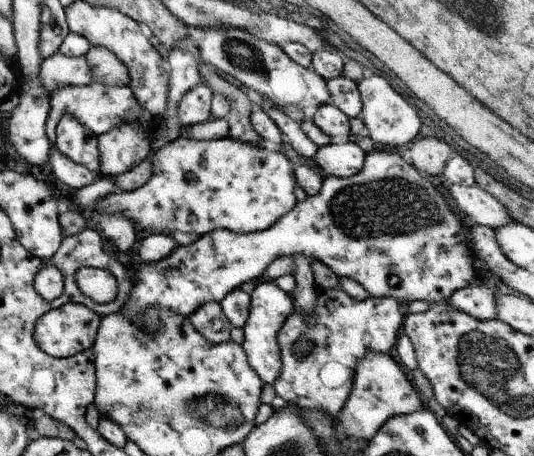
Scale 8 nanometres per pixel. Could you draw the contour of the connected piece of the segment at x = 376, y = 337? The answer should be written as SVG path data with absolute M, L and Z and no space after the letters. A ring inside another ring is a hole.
M317 286L316 309L311 314L300 314L293 312L283 324L278 335L278 344L282 353L282 368L279 377L272 386L276 389L279 402L295 403L301 409L321 410L333 421L338 419L340 411L351 395L352 384L355 381L355 369L359 361L363 360L369 352L391 351L397 343L399 329L403 325L403 313L401 305L395 298L374 298L369 297L365 301L356 301L342 289L323 290ZM299 339L306 339L311 342L310 350L300 359L295 358L295 342Z

